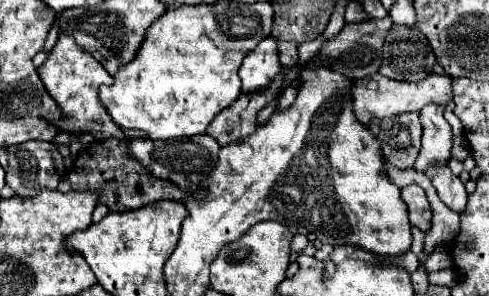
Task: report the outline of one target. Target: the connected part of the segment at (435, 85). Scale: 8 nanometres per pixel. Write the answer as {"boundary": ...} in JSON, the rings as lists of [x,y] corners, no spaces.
{"boundary":[[[430,73],[426,79],[420,79],[416,83],[408,83],[408,81],[392,81],[388,77],[382,75],[374,75],[376,81],[376,89],[370,91],[368,89],[368,79],[360,79],[354,83],[352,89],[352,99],[354,99],[354,113],[358,117],[358,121],[362,121],[364,125],[370,123],[372,117],[384,119],[384,117],[392,117],[396,113],[408,113],[408,111],[420,111],[422,107],[436,103],[436,105],[446,105],[452,99],[452,89],[450,89],[450,77],[448,75],[436,75]]]}

